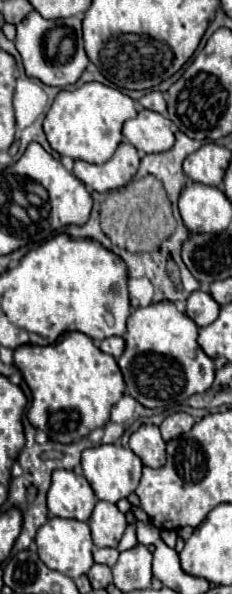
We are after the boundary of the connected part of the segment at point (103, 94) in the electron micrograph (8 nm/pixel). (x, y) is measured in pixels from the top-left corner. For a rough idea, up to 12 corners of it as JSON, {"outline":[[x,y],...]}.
{"outline":[[101,82],[61,90],[43,120],[51,148],[103,164],[137,116]]}

